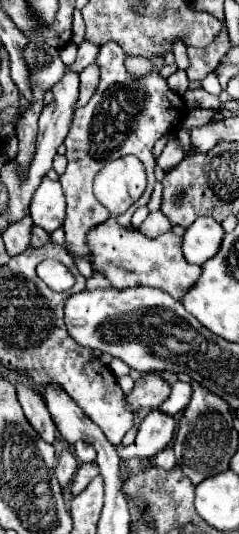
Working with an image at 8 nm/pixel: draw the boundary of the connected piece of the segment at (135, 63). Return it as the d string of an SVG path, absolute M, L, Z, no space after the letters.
M129 57L127 69L131 69L131 73L135 73L135 77L143 77L143 73L151 71L151 65L147 65L145 57Z

